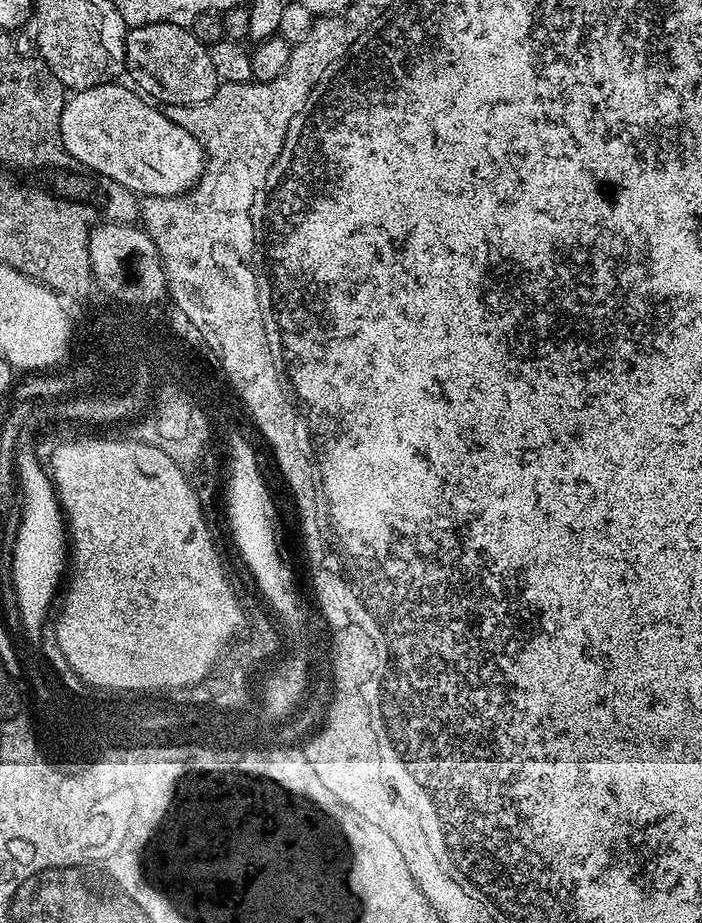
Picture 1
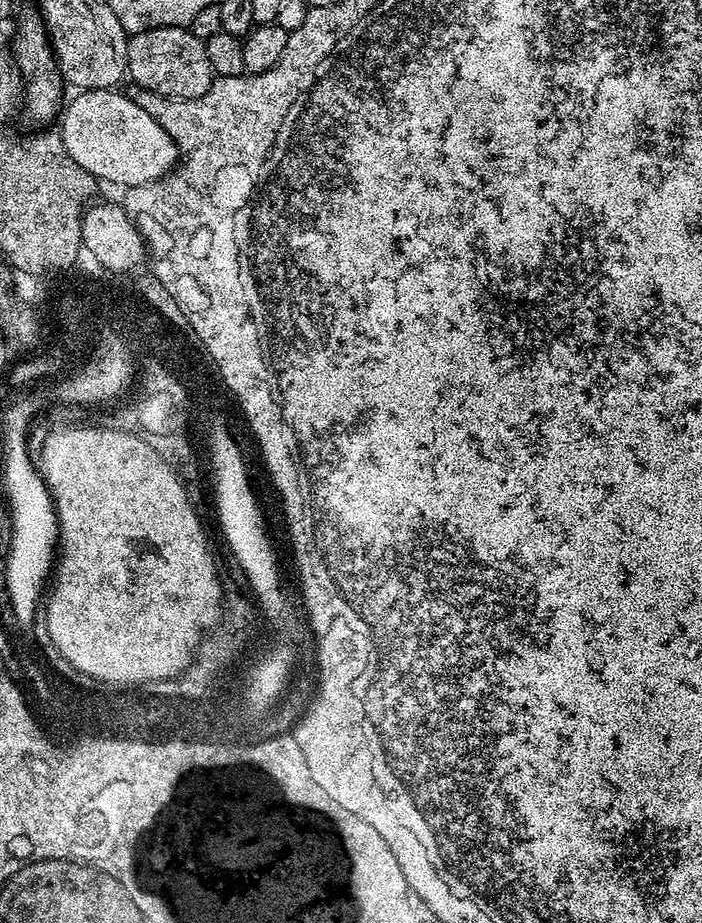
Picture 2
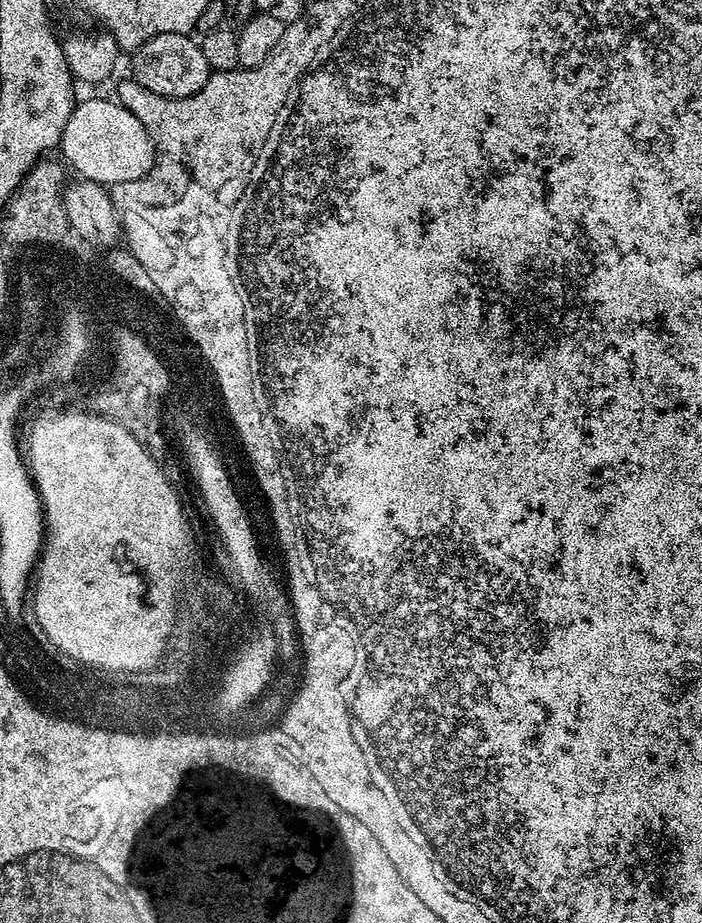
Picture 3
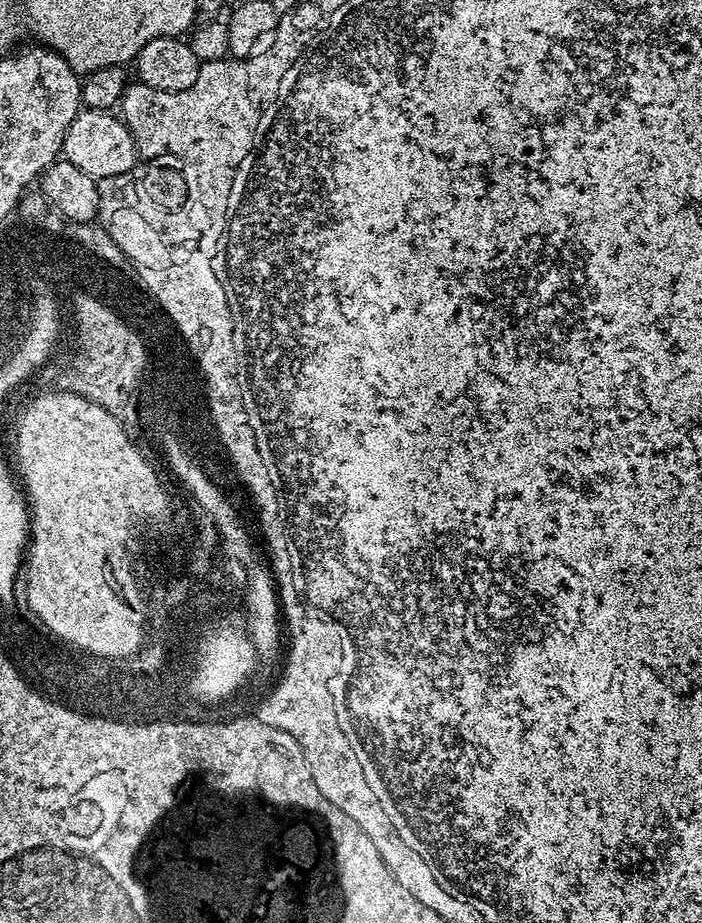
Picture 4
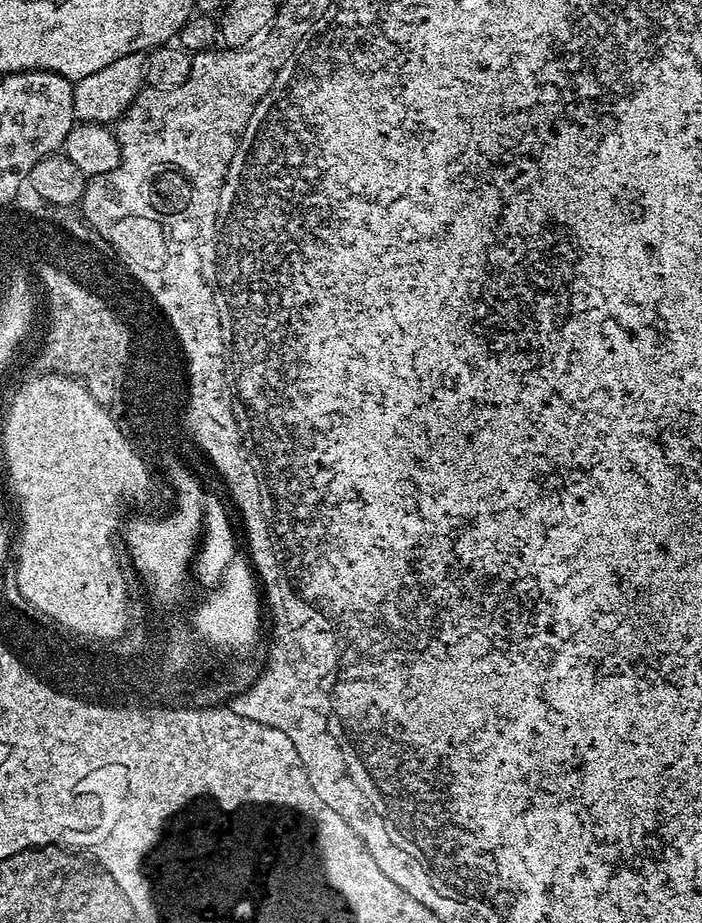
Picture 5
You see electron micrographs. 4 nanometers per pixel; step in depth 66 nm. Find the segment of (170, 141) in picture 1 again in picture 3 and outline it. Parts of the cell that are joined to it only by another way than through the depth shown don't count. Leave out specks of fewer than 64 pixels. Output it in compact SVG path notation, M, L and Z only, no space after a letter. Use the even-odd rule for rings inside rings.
M81 99L66 122L58 148L64 151L63 159L71 171L72 168L76 171L77 177L105 186L142 178L152 169L158 155L146 126L142 126L136 115L115 99Z

